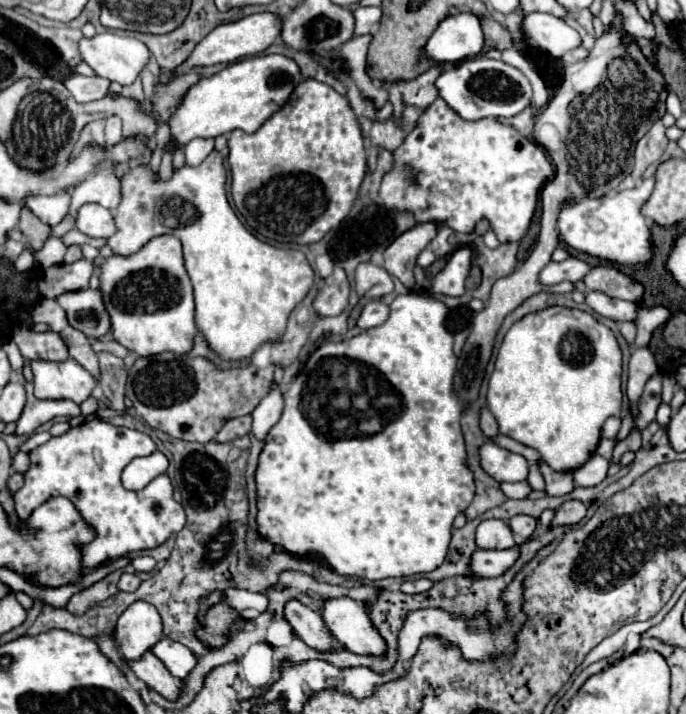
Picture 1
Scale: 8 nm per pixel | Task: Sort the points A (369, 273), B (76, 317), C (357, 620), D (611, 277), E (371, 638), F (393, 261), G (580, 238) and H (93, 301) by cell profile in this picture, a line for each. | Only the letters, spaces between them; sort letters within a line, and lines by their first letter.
A
B H
C E
D
F
G

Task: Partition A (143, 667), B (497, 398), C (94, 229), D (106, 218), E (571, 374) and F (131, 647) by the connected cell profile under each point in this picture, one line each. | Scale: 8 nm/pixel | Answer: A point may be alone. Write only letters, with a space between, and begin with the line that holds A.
A
B E
C D
F

